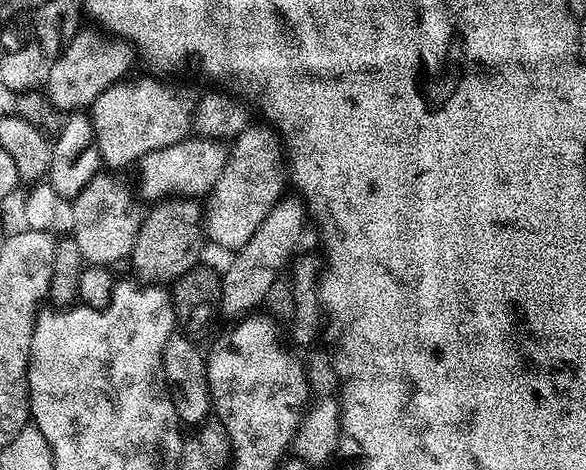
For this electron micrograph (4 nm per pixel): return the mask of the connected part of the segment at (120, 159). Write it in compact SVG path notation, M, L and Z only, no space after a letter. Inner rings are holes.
M156 78L132 81L121 80L106 88L90 107L94 141L100 147L101 163L108 168L137 163L145 154L184 141L192 130L192 114L198 101L196 94Z

